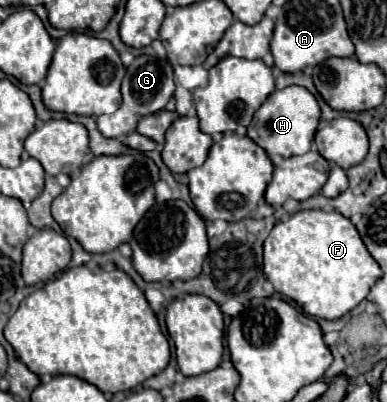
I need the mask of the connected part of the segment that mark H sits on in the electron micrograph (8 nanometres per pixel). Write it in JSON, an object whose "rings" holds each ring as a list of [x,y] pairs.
{"rings":[[[290,85],[280,91],[274,91],[268,97],[268,101],[264,101],[264,105],[256,111],[252,125],[248,125],[248,137],[256,145],[260,145],[268,153],[268,157],[304,155],[312,147],[318,121],[320,121],[320,107],[316,97],[304,87]]]}

